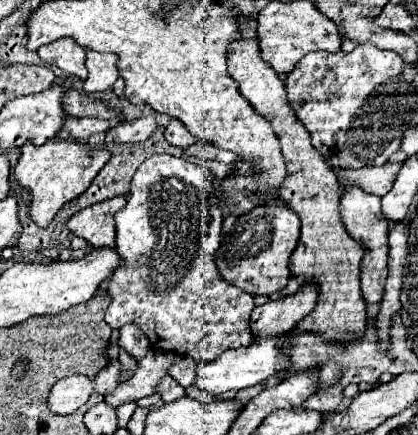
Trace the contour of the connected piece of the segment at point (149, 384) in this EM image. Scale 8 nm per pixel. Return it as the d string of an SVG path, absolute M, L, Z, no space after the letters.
M150 350L140 362L138 362L138 370L134 374L134 378L126 384L120 384L114 392L104 396L104 402L112 408L118 408L126 402L134 402L140 400L144 396L150 396L156 392L156 384L162 376L168 374L168 368L174 362L174 354L166 354L166 352L156 352Z

